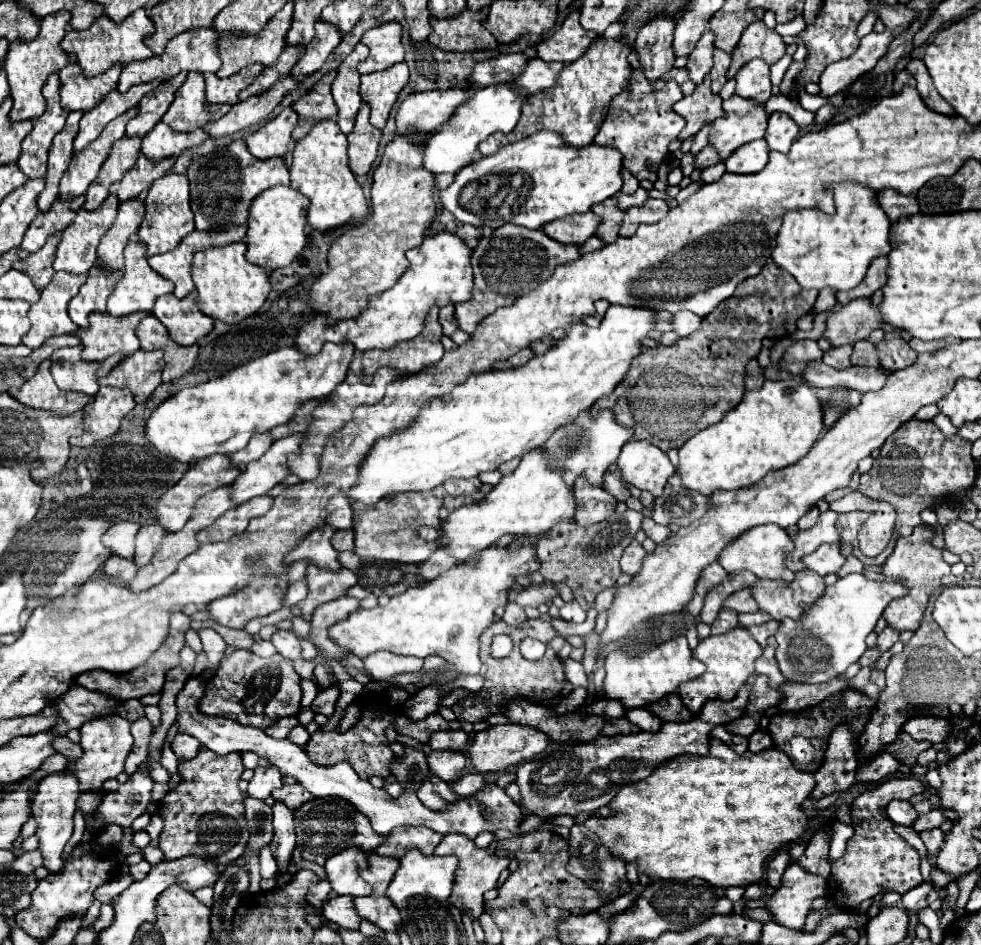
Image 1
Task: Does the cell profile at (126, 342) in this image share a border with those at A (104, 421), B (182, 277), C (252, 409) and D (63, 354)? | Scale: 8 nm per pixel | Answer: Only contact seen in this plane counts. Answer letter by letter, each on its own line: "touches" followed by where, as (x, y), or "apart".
A: apart
B: apart
C: apart
D: touches (96, 361)

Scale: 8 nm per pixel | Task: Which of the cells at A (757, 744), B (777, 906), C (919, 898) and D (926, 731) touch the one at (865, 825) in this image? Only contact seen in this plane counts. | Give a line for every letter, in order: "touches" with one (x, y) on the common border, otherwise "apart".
A: apart
B: touches (827, 888)
C: touches (911, 888)
D: apart

